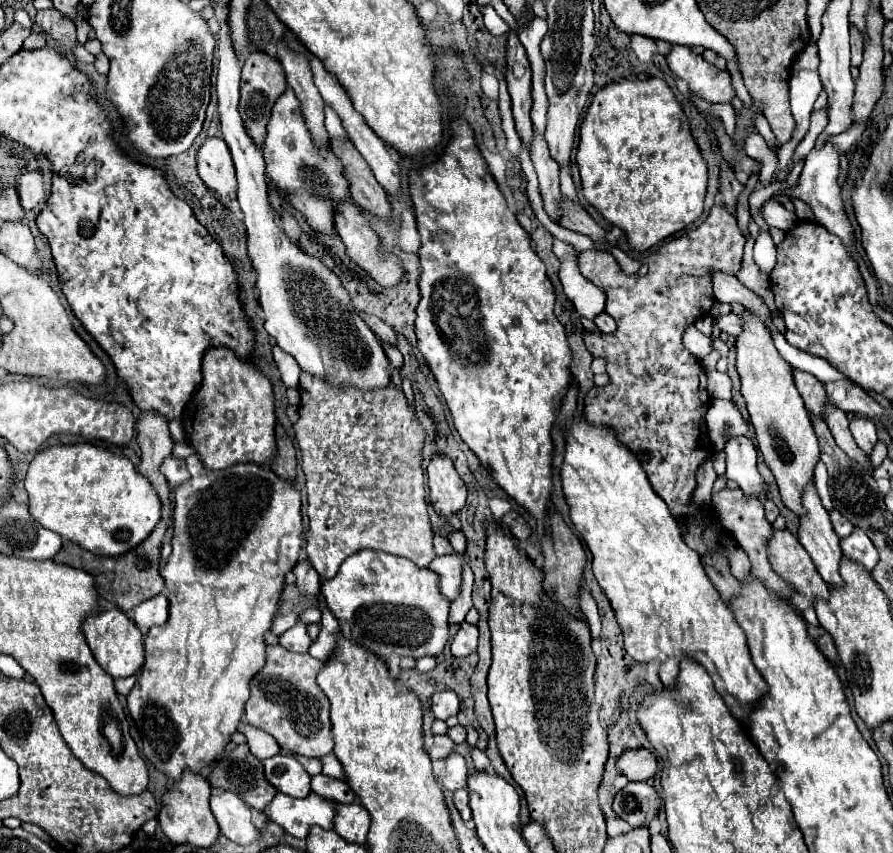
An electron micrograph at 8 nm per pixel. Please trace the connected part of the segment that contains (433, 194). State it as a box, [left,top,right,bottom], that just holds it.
[410,119,572,533]

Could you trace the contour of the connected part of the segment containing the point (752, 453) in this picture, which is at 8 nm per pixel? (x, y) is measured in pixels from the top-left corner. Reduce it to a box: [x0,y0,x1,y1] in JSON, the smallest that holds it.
[726,437,768,497]

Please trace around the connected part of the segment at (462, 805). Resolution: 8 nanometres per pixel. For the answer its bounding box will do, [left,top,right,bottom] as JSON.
[454,789,472,821]

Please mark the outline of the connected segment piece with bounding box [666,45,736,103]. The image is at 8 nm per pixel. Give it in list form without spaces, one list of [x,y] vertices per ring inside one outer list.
[[[674,45],[668,59],[670,71],[684,79],[694,95],[708,103],[732,103],[736,91],[732,87],[732,77],[726,71],[716,69],[702,55],[692,53],[690,47]]]

